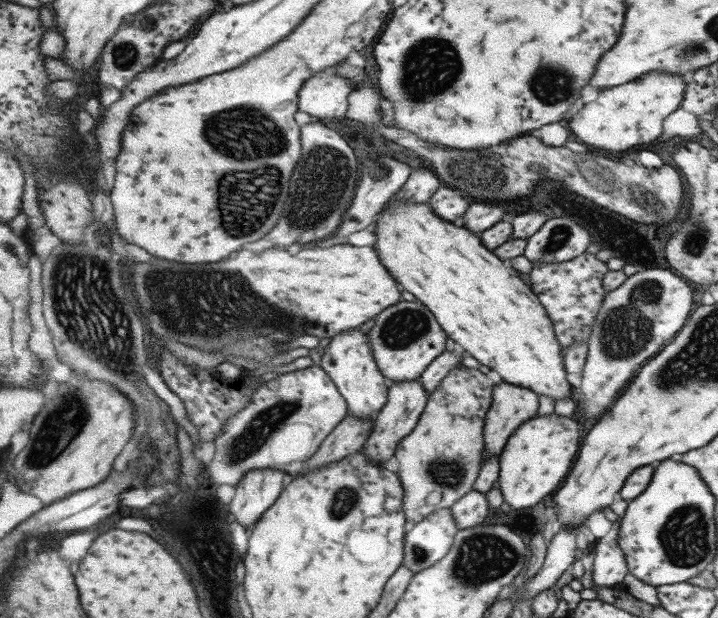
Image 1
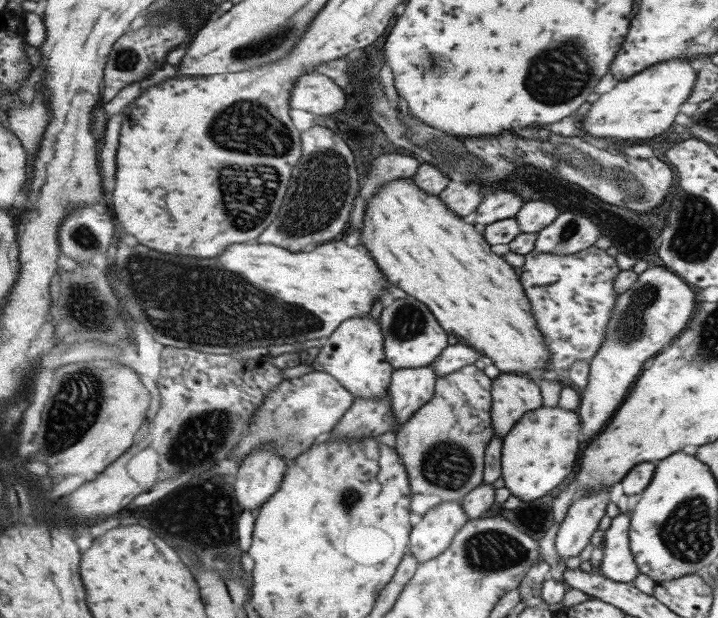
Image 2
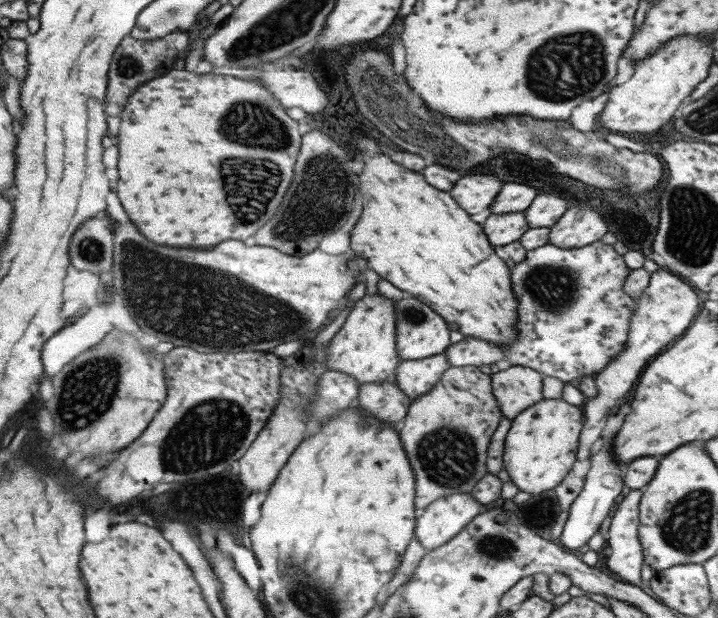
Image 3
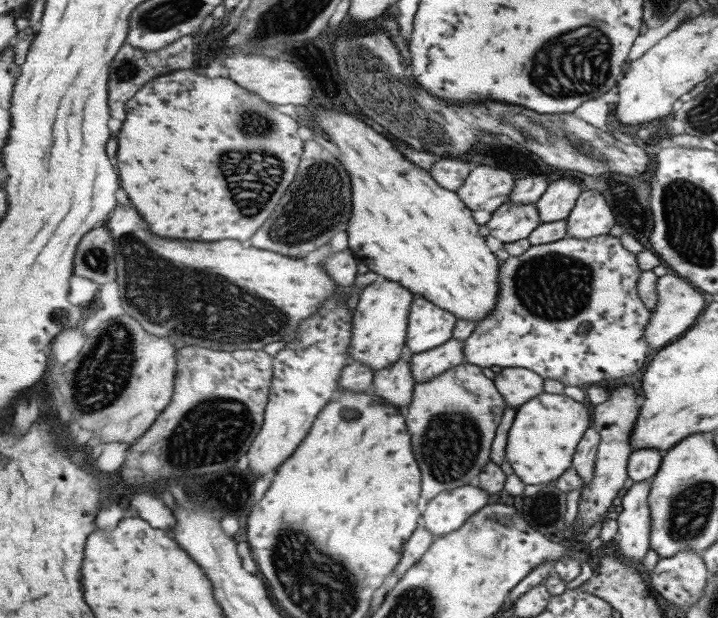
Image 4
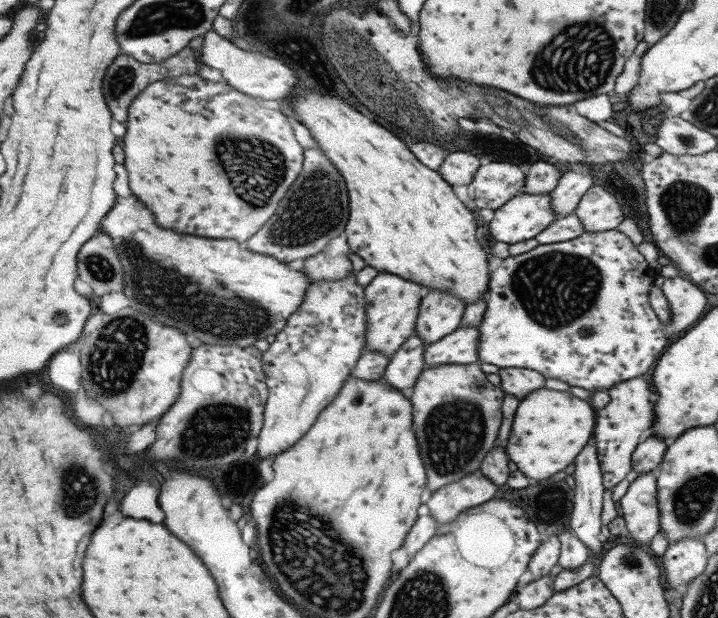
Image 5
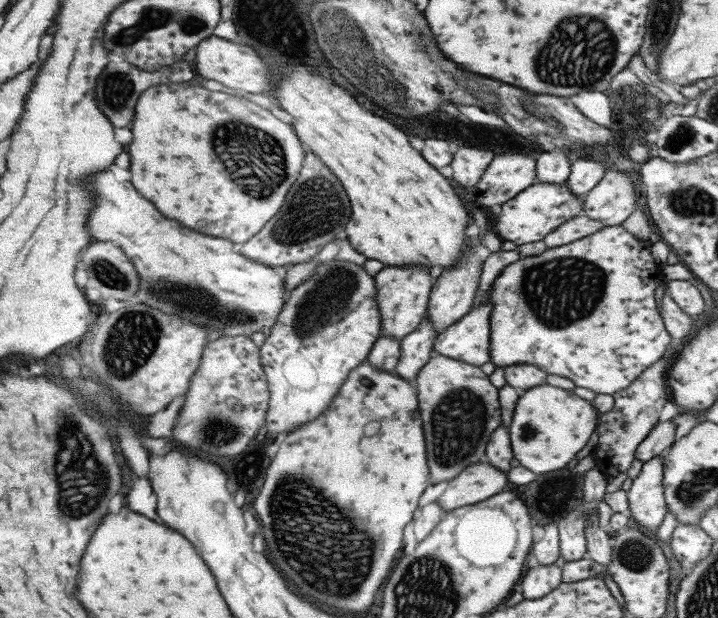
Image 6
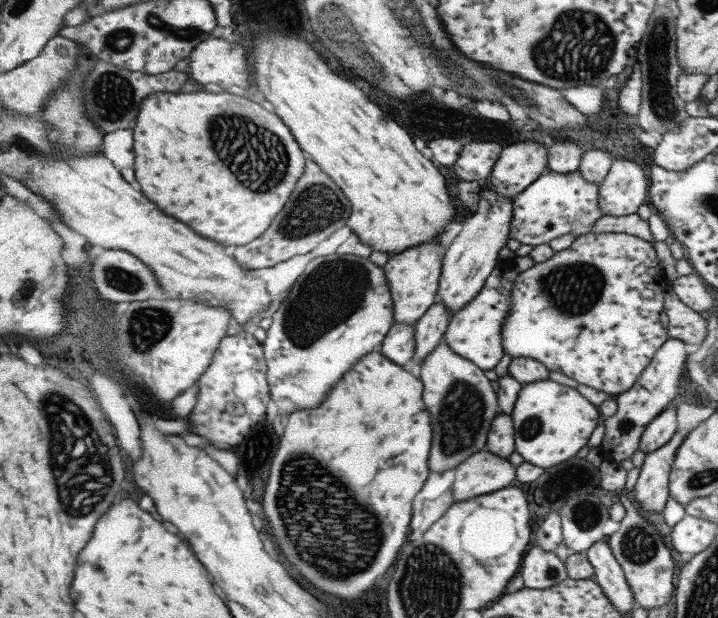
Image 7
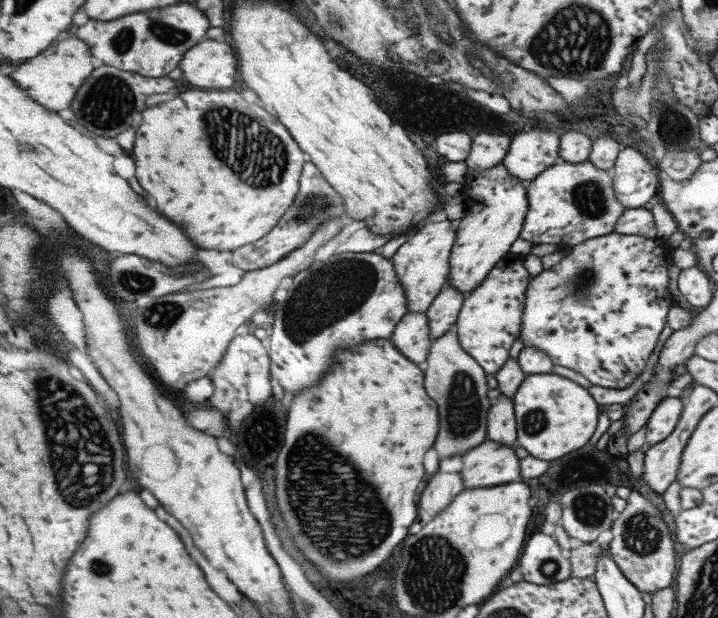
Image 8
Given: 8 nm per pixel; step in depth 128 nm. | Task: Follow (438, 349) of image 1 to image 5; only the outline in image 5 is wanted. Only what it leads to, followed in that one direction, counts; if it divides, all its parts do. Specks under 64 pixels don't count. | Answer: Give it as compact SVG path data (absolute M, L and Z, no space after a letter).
M426 291L422 305L420 306L419 319L417 319L418 335L424 338L427 345L439 342L441 339L453 334L461 327L461 320L465 314L466 302L451 292L428 292Z

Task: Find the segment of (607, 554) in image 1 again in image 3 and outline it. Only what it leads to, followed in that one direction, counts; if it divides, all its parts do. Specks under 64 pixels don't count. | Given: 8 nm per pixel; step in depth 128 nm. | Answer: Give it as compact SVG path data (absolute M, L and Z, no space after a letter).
M642 489L631 490L618 505L615 515L612 517L610 529L606 535L608 546L612 553L607 557L607 567L625 582L631 582L633 585L643 585L641 581L641 570L645 563L645 553L643 543L639 540L640 531L640 504L644 492Z

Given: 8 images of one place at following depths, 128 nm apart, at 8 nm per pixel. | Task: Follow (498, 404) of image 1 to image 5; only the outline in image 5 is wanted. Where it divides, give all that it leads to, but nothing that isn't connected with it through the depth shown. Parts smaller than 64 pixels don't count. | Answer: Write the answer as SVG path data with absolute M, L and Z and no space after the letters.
M506 368L500 369L498 375L501 378L501 388L505 394L509 394L519 400L523 400L536 392L546 388L546 378L538 370Z

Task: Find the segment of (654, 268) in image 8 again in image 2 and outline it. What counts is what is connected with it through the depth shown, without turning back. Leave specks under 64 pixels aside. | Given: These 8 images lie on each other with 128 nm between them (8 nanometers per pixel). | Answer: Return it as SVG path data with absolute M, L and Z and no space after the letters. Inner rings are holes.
M590 246L581 253L571 254L571 256L543 254L543 251L534 250L527 254L522 270L521 283L533 304L533 314L537 318L537 326L541 329L550 350L550 360L553 360L551 364L548 364L548 370L569 371L578 360L591 363L596 354L600 352L601 345L606 341L607 326L616 310L617 298L620 298L615 282L622 271L617 260L597 246ZM457 342L454 345L449 345L440 357L432 364L437 371L438 378L457 372L465 366L473 365L484 356L478 350L466 345L463 342Z

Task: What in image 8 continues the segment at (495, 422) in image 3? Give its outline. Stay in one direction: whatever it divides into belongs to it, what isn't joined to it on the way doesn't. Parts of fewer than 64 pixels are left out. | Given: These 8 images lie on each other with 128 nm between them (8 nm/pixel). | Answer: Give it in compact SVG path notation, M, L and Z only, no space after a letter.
M455 328L433 341L426 364L425 386L429 396L441 406L441 438L437 438L435 448L441 458L465 454L465 450L478 447L488 440L487 412L491 409L488 372L464 349Z

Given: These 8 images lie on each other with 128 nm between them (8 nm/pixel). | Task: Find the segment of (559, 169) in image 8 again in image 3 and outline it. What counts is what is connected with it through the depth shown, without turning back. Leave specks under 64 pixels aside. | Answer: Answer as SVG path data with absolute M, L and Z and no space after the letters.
M527 211L509 214L490 213L483 227L494 246L507 246L522 240L523 235L530 229Z

